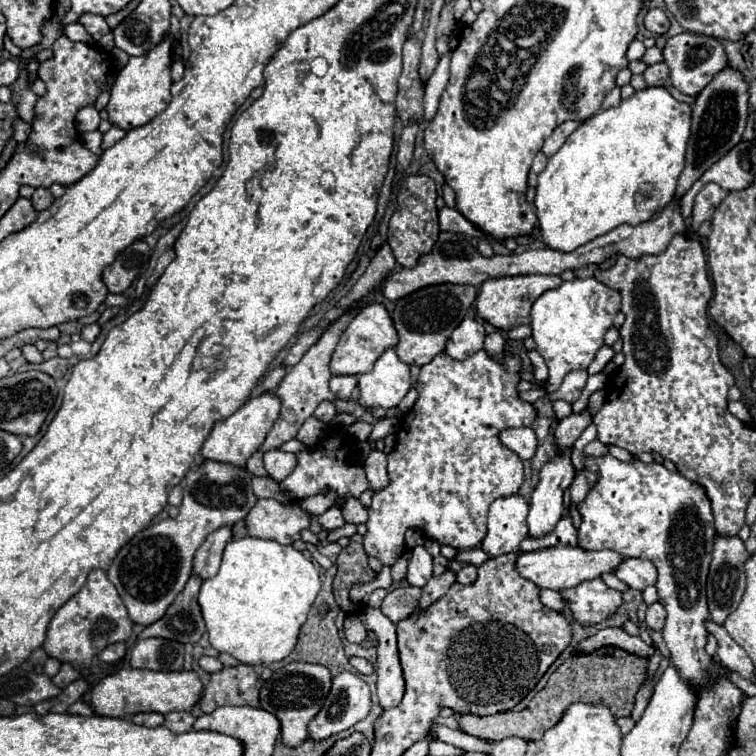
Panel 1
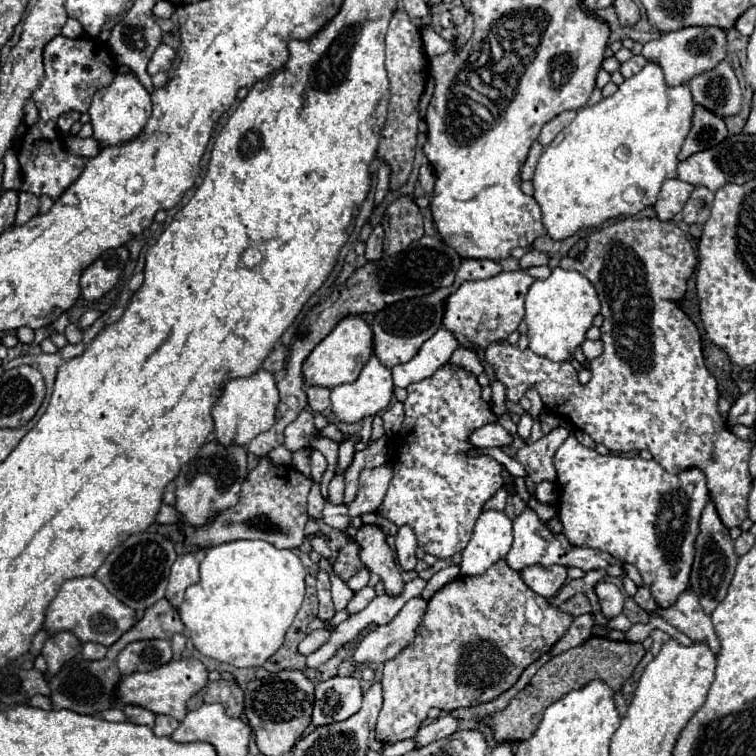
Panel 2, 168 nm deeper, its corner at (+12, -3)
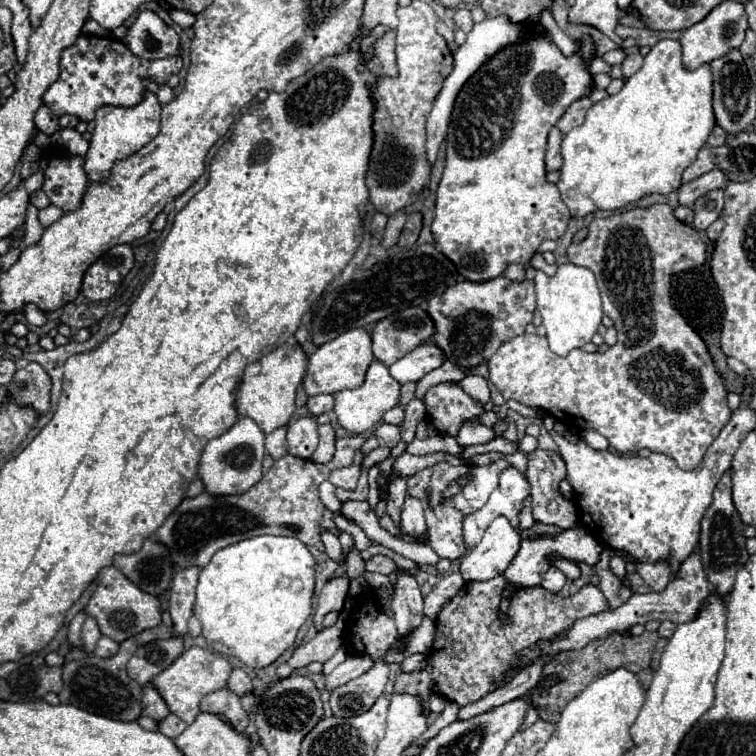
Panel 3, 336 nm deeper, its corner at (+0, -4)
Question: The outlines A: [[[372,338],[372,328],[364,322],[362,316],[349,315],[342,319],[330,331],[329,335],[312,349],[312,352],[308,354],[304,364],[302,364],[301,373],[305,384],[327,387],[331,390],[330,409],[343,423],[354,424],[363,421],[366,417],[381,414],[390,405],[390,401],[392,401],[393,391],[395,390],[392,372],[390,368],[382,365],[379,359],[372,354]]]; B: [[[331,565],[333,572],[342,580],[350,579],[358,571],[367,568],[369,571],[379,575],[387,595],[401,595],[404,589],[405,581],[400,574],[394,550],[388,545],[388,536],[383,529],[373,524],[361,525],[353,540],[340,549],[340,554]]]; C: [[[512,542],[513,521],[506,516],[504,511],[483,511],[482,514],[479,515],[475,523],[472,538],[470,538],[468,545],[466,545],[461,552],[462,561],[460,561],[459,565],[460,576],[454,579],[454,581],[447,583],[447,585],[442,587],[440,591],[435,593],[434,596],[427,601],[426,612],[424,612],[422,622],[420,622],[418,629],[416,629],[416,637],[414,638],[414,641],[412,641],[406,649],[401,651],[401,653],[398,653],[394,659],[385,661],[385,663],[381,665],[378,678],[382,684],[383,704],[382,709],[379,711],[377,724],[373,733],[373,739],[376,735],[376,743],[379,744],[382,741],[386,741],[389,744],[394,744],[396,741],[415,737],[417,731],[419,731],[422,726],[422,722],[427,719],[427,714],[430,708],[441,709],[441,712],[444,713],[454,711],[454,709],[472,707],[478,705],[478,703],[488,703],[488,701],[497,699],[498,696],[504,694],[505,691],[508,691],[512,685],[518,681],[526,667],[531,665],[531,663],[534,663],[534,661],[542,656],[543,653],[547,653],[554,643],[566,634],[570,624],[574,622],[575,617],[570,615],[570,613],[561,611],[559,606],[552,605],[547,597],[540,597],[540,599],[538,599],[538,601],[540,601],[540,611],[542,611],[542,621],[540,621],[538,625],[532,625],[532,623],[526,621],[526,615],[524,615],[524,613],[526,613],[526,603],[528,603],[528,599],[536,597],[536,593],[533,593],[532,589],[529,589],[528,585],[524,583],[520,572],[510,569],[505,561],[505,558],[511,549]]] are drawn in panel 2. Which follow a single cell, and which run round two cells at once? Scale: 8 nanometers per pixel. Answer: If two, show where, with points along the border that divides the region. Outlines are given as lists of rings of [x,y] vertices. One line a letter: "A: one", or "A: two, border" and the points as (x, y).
A: two, border (372, 354), (353, 381), (337, 384), (331, 390)
B: two, border (354, 539), (358, 546), (358, 556), (365, 567)
C: two, border (504, 559), (500, 558), (480, 574), (460, 576)

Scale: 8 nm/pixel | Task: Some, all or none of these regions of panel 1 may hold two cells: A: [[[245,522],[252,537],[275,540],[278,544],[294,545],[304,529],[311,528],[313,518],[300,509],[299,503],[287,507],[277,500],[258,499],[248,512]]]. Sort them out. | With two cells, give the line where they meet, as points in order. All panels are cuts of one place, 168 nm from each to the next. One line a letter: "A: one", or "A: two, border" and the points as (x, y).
A: one

